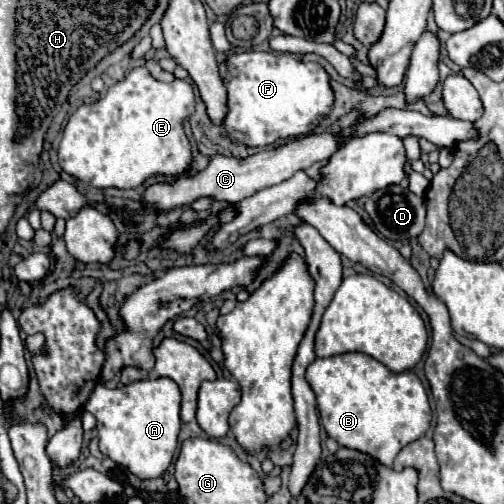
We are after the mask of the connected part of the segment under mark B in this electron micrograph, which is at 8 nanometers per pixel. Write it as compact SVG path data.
M350 352L316 358L306 370L306 380L316 394L320 424L326 434L344 448L364 452L388 468L398 452L424 436L430 426L432 410L420 378L414 372L394 374L368 354Z

